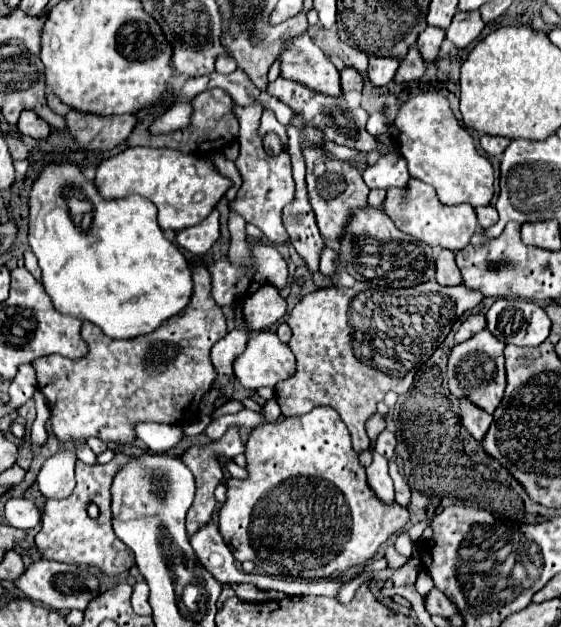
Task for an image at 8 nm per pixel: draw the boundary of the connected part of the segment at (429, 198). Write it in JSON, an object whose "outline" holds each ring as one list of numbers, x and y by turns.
{"outline":[[409,180,407,190,389,188,383,210,395,222,395,226,399,230,407,232,409,236,413,236,429,246,441,246,441,248,449,248,453,252,465,248,477,230,477,216,475,216,474,207,467,203,456,206,441,204,435,190,429,184,417,182,417,180]]}

